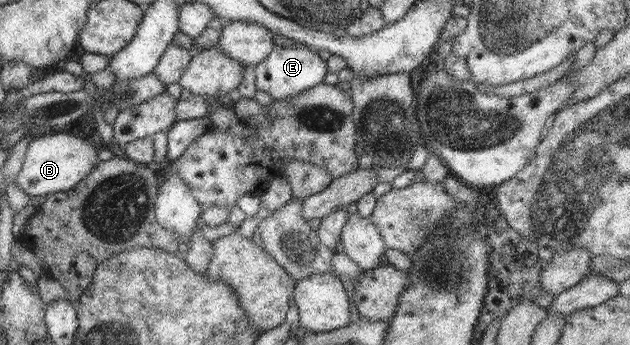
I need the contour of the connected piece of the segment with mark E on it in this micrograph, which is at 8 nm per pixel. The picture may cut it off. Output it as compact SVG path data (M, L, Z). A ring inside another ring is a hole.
M275 46L273 52L255 67L255 86L271 96L275 102L293 98L323 83L327 71L327 63L319 57L317 51L305 46Z

